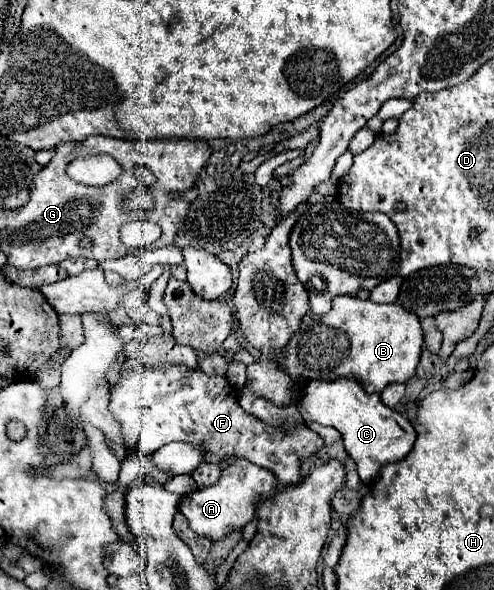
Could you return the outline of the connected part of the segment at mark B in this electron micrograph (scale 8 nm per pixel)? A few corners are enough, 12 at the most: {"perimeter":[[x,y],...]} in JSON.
{"perimeter":[[335,297],[281,355],[295,381],[407,381],[423,329],[399,305]]}

